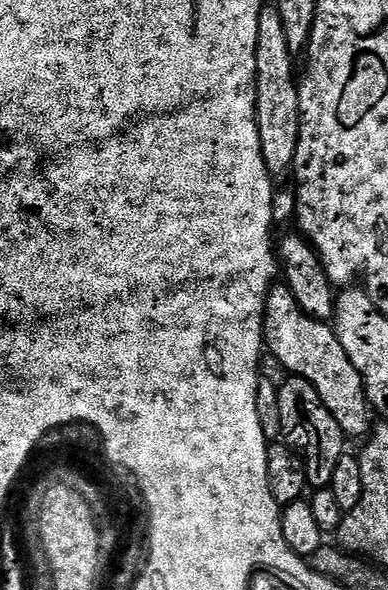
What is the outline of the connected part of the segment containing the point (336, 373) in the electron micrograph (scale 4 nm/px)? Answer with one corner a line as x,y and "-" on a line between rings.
285,283
270,286
262,335
269,356
271,353
287,369
287,374
302,377
312,383
312,387
316,387
316,395
324,399
324,407
332,411
332,419
340,423
340,431
347,438
362,439
369,434
372,428
372,410
360,371
352,367
352,359
348,359
337,332
327,322
309,317
300,303
296,303
290,286

